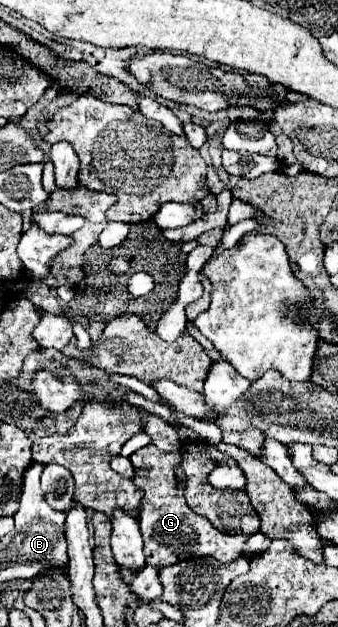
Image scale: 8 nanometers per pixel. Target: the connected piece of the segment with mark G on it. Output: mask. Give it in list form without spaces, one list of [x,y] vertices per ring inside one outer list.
[[[148,444],[132,456],[134,484],[142,488],[142,508],[138,522],[144,540],[146,562],[152,566],[170,566],[192,556],[212,556],[220,562],[230,562],[244,554],[246,536],[232,536],[216,530],[208,518],[192,512],[184,500],[184,472],[180,468],[180,452],[162,452]]]

